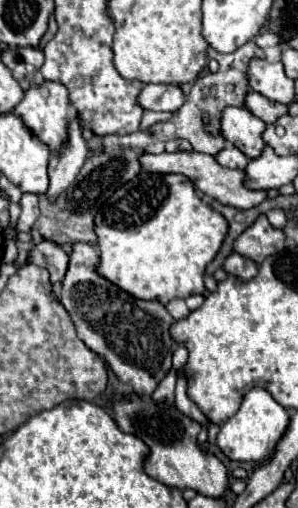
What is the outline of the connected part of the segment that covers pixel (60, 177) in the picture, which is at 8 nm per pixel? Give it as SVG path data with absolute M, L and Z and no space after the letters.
M78 117L70 123L68 127L68 143L64 149L54 153L48 163L48 177L50 177L50 187L44 193L50 201L58 199L62 191L76 179L78 171L82 169L84 161L88 157L86 141L82 139L82 127L78 123Z

